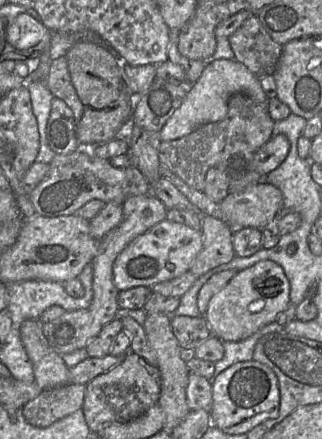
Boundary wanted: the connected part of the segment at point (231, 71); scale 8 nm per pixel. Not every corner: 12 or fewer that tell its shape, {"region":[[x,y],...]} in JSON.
{"region":[[207,61],[200,78],[160,130],[177,140],[223,120],[243,93],[269,101],[241,62]]}

